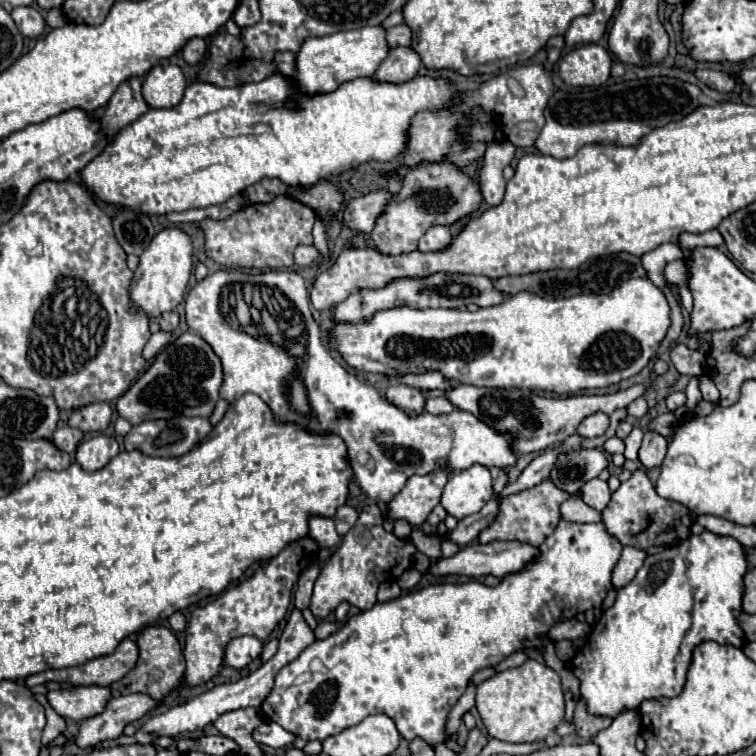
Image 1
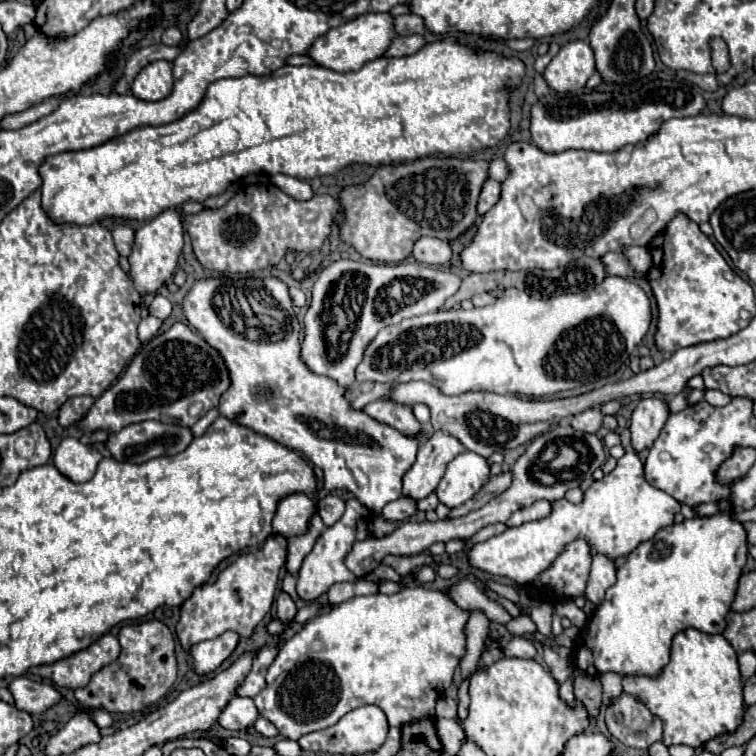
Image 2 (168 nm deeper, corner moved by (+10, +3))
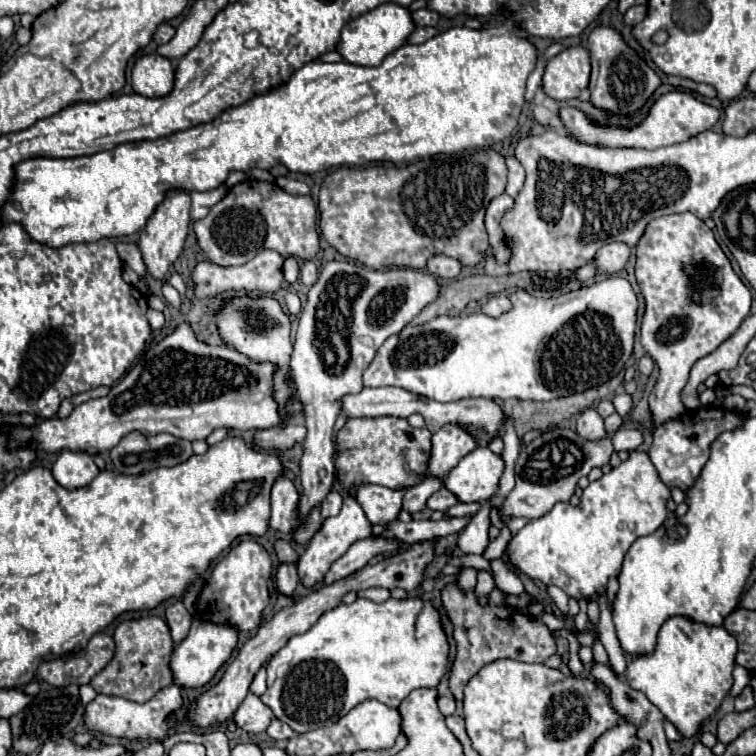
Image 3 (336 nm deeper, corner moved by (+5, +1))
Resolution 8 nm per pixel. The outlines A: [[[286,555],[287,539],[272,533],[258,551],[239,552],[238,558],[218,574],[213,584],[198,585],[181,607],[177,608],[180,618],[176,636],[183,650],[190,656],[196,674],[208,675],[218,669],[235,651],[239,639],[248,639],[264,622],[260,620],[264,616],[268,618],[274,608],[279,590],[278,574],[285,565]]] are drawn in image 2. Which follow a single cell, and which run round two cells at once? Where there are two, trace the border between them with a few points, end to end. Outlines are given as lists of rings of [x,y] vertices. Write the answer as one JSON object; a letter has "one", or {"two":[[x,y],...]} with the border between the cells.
{"A":{"two":[[241,636],[237,632],[228,629],[211,638],[198,641],[186,650]]}}

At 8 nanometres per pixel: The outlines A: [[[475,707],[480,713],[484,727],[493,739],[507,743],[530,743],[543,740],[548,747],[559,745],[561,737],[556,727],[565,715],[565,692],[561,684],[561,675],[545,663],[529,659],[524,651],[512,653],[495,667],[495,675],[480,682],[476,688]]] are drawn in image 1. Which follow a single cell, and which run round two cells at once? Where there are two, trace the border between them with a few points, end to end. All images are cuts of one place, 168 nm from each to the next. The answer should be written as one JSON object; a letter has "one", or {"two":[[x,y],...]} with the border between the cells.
{"A":{"two":[[528,659],[514,668],[506,668],[495,672]]}}

